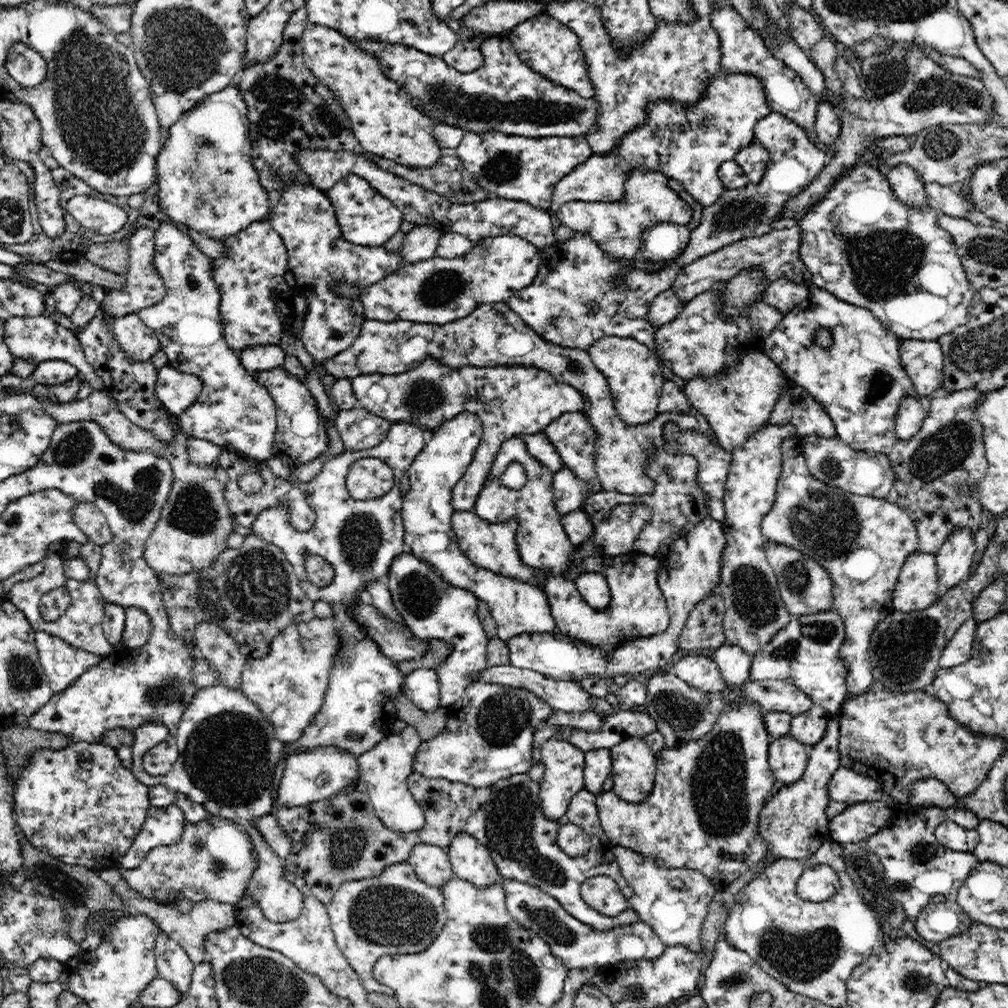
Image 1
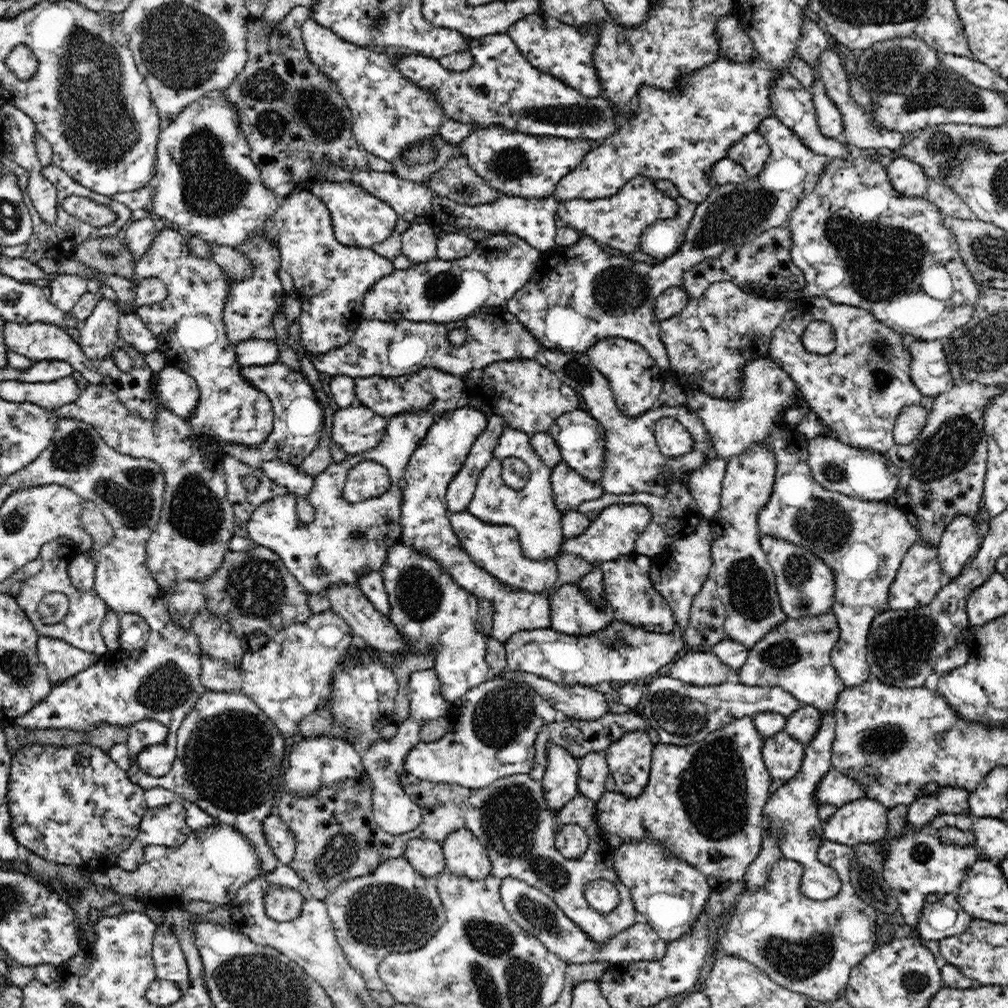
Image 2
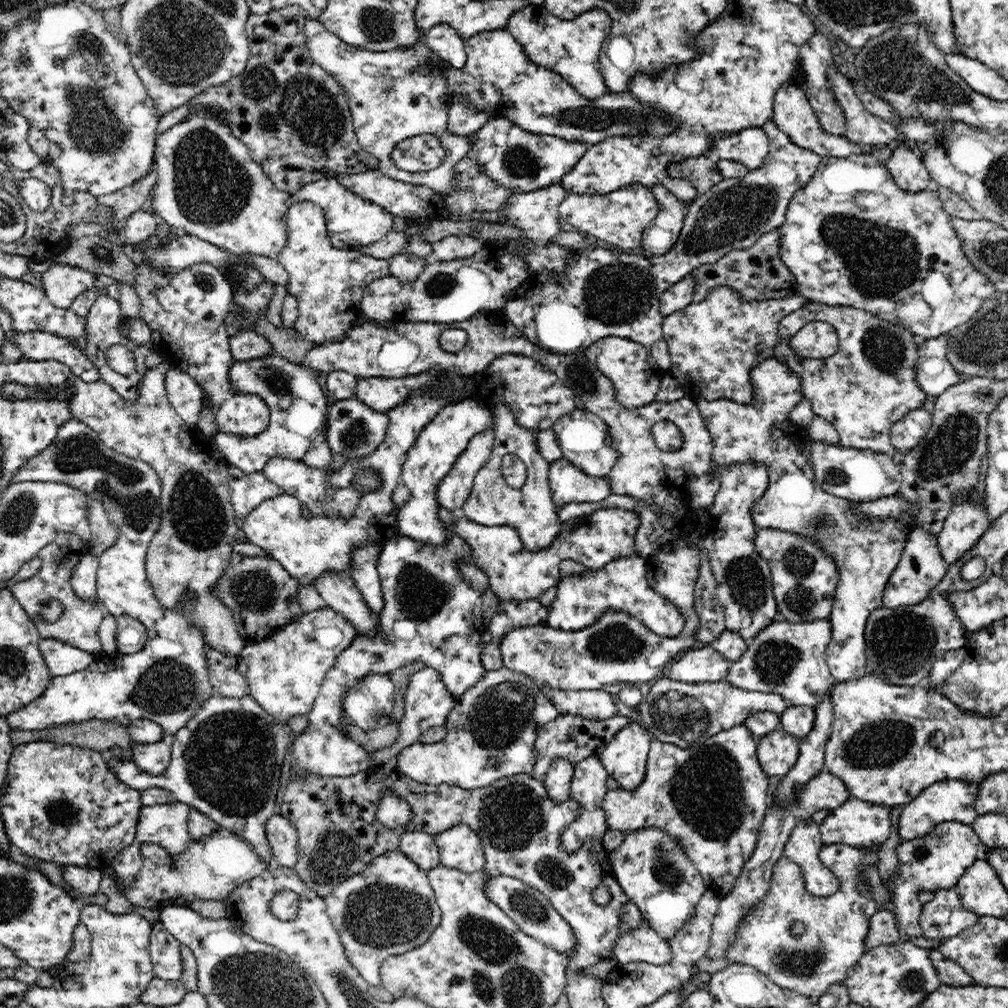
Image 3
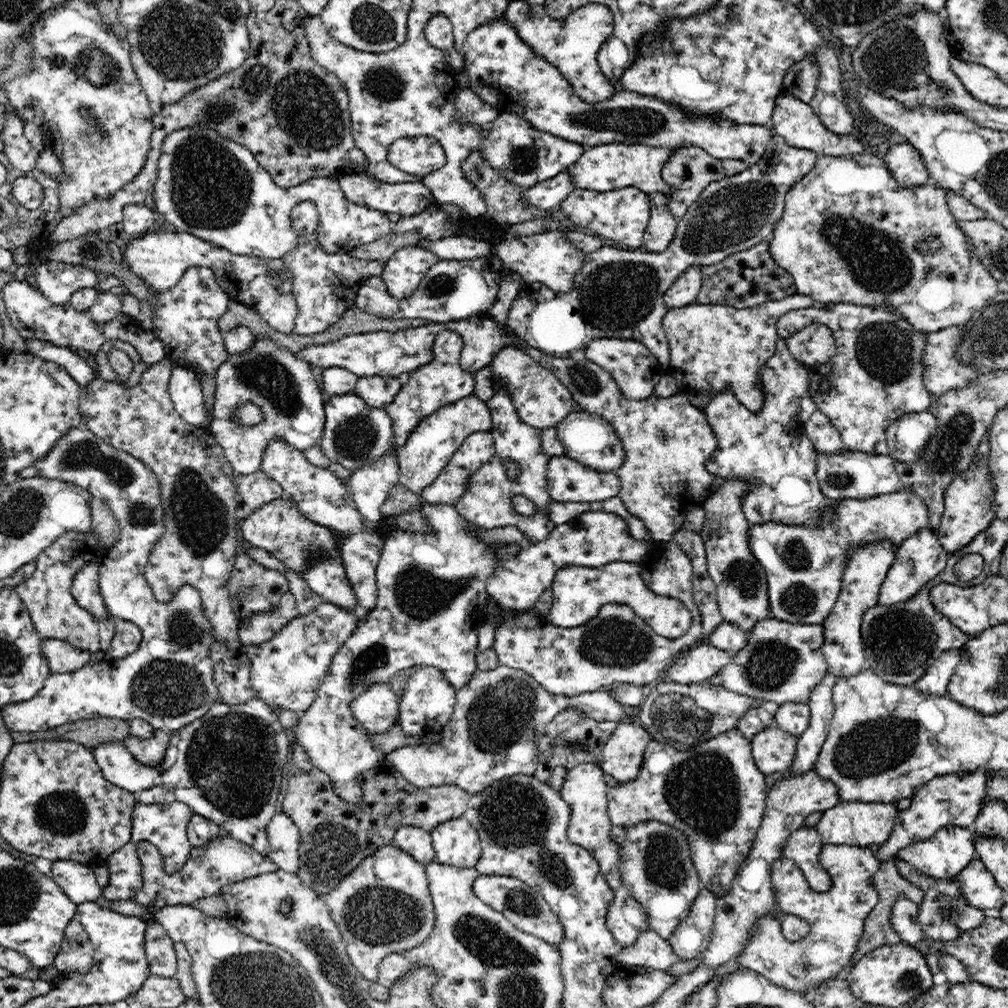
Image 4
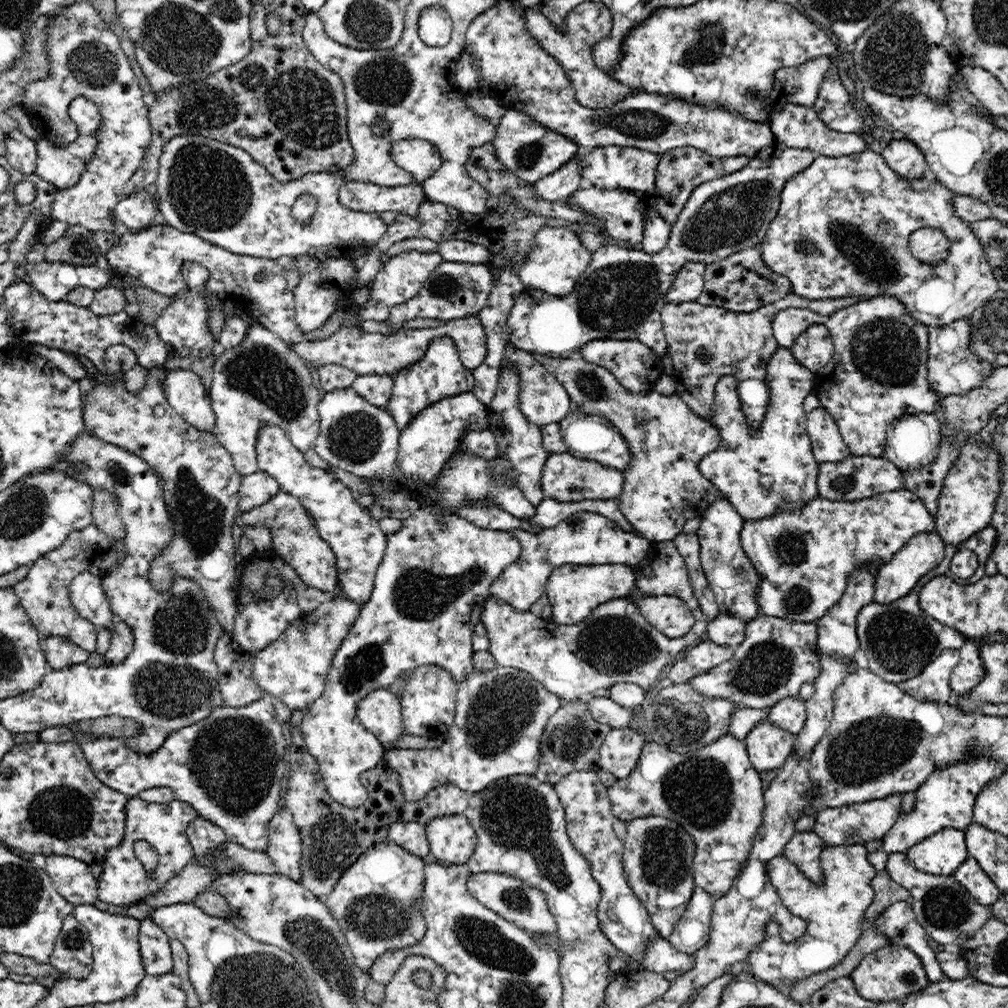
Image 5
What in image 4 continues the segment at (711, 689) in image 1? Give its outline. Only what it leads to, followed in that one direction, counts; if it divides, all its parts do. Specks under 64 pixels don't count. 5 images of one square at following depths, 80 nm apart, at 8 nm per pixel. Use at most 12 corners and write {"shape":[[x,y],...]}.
{"shape":[[695,645],[667,668],[680,684],[715,678],[732,661],[728,651]]}

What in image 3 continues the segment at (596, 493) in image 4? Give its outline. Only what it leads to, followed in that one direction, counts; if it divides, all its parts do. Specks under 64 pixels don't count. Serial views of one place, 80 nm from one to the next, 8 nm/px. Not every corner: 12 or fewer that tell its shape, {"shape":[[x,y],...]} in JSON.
{"shape":[[564,458],[550,463],[556,508],[602,502],[608,478],[592,478]]}

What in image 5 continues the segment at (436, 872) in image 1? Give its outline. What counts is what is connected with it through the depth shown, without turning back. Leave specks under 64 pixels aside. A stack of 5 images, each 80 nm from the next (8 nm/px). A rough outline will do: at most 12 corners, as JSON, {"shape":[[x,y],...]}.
{"shape":[[392,824],[387,841],[431,860],[425,824]]}

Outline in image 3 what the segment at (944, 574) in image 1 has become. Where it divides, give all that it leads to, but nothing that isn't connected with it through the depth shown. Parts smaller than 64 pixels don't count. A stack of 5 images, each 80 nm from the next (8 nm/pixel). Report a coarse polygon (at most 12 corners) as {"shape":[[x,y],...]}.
{"shape":[[956,503],[937,543],[948,566],[969,556],[993,517],[978,504]]}

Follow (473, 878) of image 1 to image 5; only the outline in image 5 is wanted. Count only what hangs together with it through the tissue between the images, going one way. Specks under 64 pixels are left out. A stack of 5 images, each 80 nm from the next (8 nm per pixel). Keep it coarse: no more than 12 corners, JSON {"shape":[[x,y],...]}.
{"shape":[[464,813],[439,816],[425,830],[431,859],[458,865],[478,838]]}

